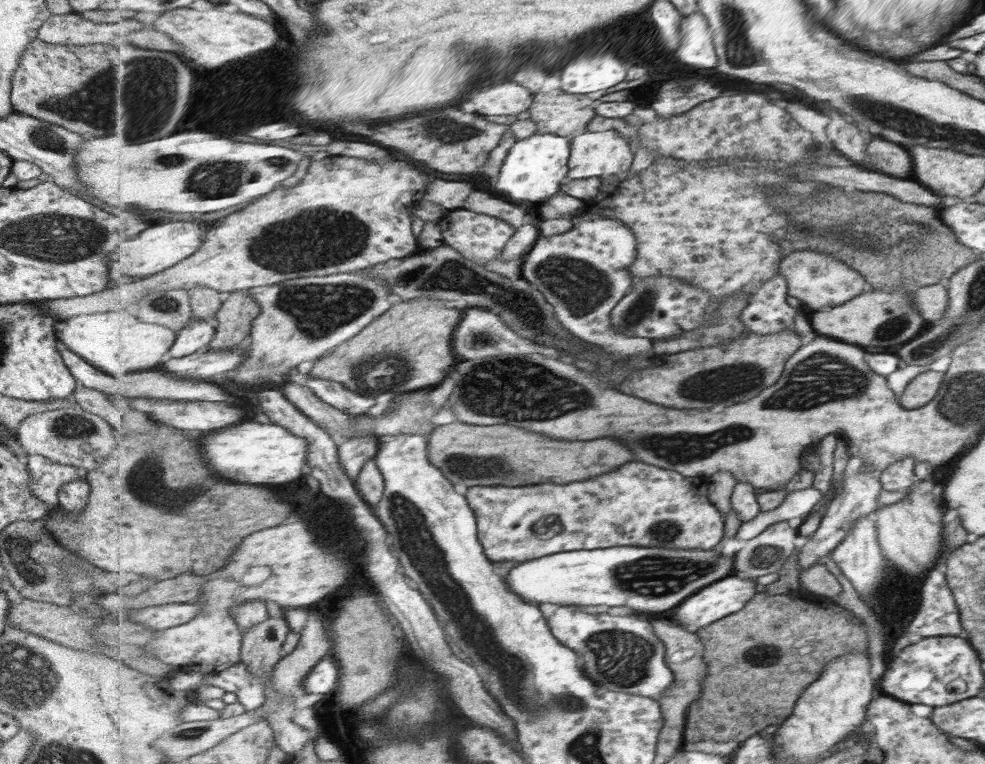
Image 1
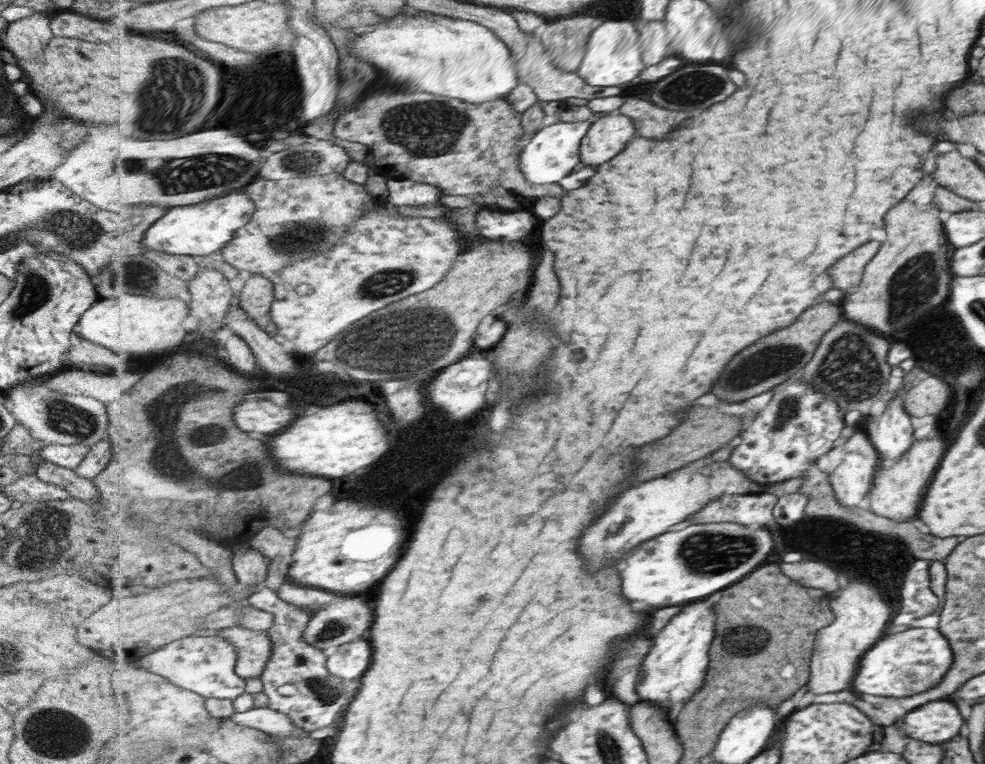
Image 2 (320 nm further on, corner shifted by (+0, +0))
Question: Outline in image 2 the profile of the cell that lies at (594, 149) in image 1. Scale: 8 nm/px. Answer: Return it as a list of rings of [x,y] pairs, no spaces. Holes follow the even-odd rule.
[[[608,114],[597,118],[583,139],[580,150],[582,162],[599,166],[615,158],[637,134],[634,118],[619,114]]]

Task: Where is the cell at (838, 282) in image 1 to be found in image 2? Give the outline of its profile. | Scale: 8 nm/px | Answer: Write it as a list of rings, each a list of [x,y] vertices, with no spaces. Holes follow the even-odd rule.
[[[868,241],[867,244],[855,248],[847,256],[843,256],[843,260],[839,260],[839,264],[833,264],[831,280],[835,280],[835,288],[848,292],[857,286],[863,275],[863,269],[879,247],[879,242]]]

